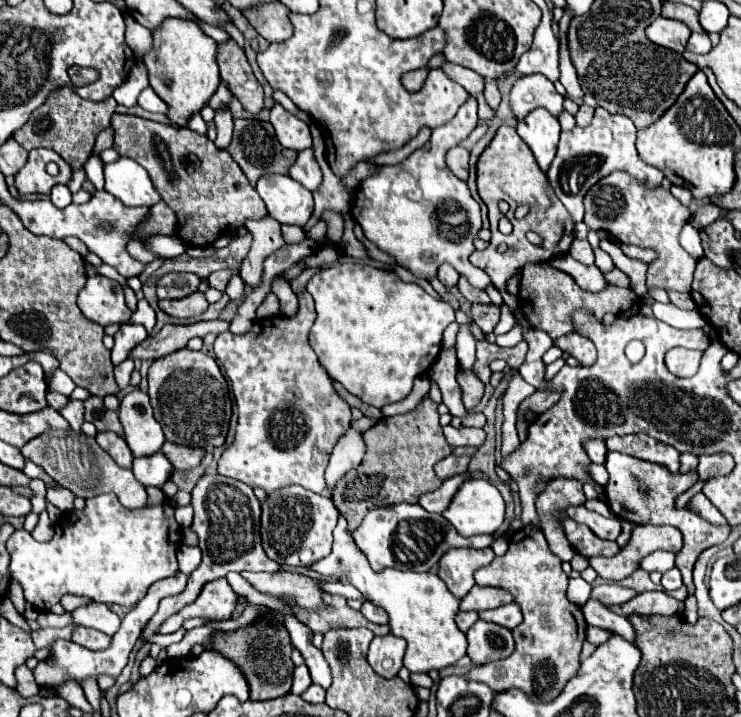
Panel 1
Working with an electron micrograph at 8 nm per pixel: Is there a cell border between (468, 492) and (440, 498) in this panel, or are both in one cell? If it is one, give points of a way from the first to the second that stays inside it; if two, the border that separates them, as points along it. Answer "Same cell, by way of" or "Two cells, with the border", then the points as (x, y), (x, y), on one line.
Two cells, with the border (442, 514), (451, 504), (451, 499), (453, 499), (457, 489), (470, 477)

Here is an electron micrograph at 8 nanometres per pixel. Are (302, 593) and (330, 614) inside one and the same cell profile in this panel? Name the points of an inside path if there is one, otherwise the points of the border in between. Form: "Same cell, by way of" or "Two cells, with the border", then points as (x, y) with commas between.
Two cells, with the border (285, 603), (286, 598), (290, 597), (301, 607), (307, 609), (319, 608), (321, 606), (321, 597), (324, 593)

